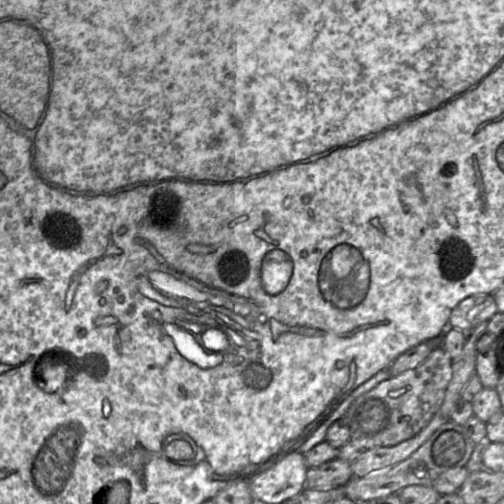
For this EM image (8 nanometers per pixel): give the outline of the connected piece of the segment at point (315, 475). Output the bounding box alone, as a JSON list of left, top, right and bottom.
[306,457,352,491]

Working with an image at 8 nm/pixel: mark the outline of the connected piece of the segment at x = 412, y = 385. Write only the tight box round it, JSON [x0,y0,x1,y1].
[344,345,452,449]

